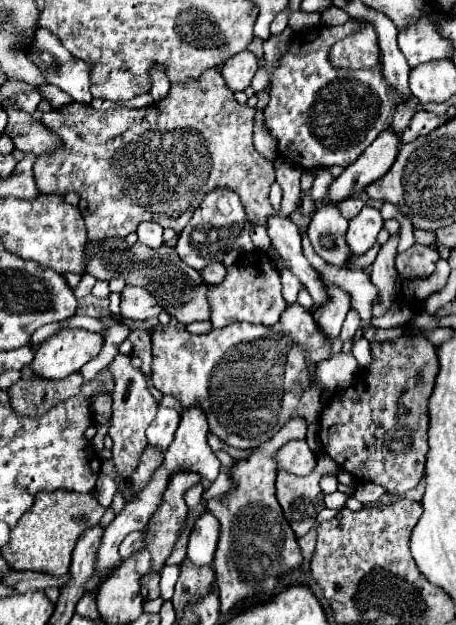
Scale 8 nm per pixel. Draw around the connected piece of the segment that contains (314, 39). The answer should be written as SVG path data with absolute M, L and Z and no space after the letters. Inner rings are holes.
M347 21L345 25L337 25L337 27L321 25L317 29L323 29L323 31L297 33L291 39L291 45L289 45L287 53L281 57L279 67L273 73L273 81L271 81L271 91L269 91L271 101L265 109L265 127L277 139L281 157L291 159L293 163L297 163L303 169L333 167L333 165L347 167L377 139L377 135L381 131L385 131L389 127L391 117L395 113L397 97L395 97L393 89L387 85L381 71L335 69L327 61L329 47L335 41L349 35L351 31L355 31L357 29L355 21Z

